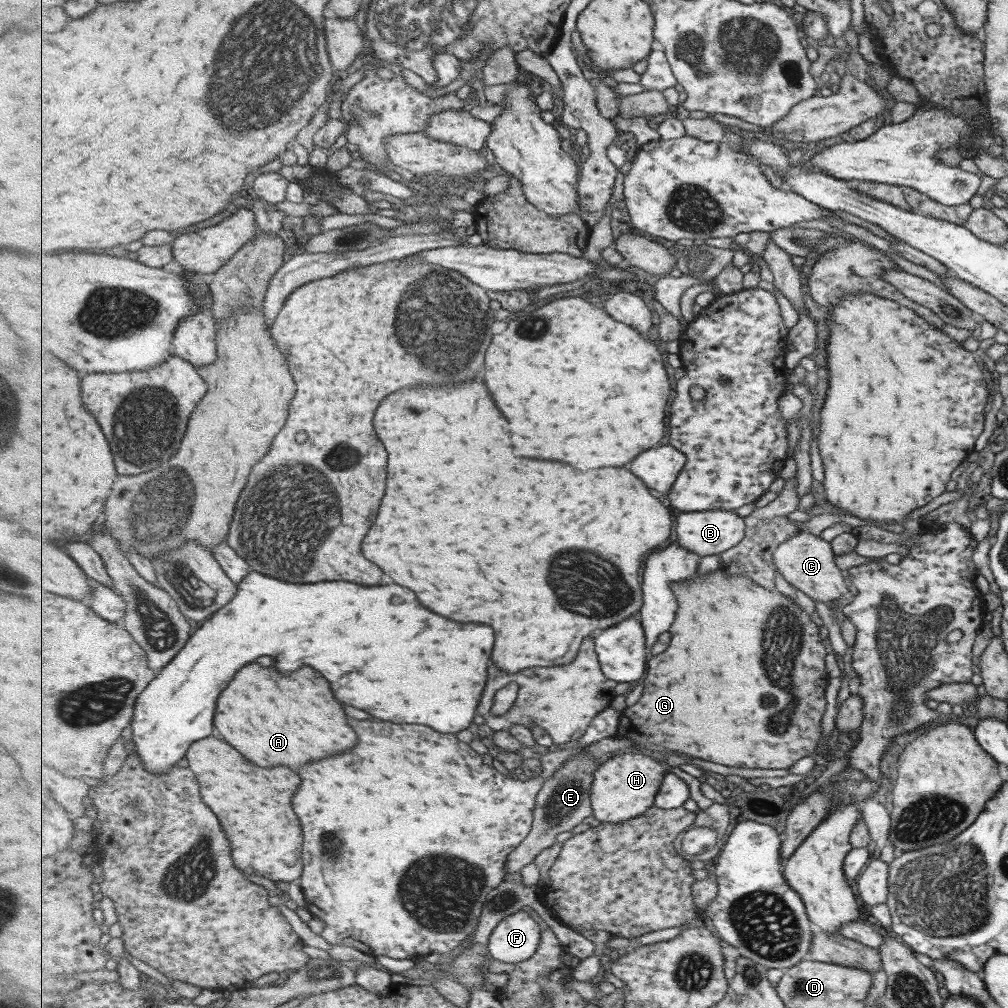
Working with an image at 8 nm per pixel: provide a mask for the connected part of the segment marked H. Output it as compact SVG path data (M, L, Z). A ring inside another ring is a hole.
M624 753L611 757L595 772L591 788L593 816L603 823L620 823L647 813L655 806L657 793L668 772L667 765L645 754Z

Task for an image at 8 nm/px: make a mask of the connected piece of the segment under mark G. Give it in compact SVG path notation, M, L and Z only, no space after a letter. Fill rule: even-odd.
M720 568L709 574L696 573L691 580L675 584L673 590L679 592L677 594L679 596L679 614L671 628L671 634L675 638L671 640L671 648L665 652L665 658L651 660L647 678L644 678L641 697L637 703L622 711L617 737L626 739L630 742L630 746L635 748L647 748L653 752L668 752L677 756L684 753L691 757L737 768L788 769L799 758L809 756L813 752L813 748L816 748L815 744L819 738L819 720L821 720L823 708L825 708L823 690L827 684L827 672L823 670L823 658L825 658L825 654L828 654L821 644L815 624L811 624L811 620L809 620L810 616L799 608L795 600L791 600L783 592L767 590L743 574L727 574L724 569Z

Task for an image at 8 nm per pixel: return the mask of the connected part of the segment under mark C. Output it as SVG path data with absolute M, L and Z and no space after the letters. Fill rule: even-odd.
M800 530L793 538L785 540L775 550L773 560L778 570L781 570L781 574L793 586L797 586L799 592L809 596L812 601L823 602L826 605L847 592L841 570L837 570L837 566L833 562L833 554L829 550L829 544L825 542L825 539L821 540L820 536Z

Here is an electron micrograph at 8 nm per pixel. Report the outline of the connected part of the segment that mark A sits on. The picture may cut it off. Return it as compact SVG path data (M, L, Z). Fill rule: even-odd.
M259 664L247 666L219 697L215 726L223 740L263 768L289 766L293 770L329 756L353 750L359 736L347 720L343 704L333 696L331 684L313 668L281 676Z

